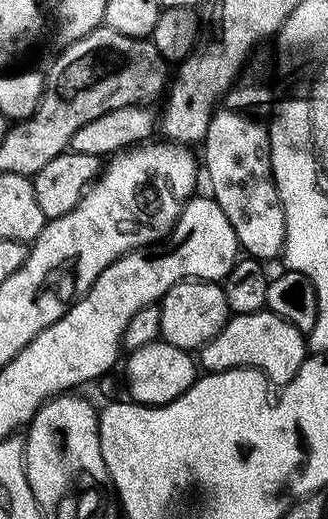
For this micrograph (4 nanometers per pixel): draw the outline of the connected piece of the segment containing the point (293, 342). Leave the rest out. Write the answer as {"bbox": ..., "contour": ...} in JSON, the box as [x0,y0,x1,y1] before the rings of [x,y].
{"bbox":[199,309,307,385],"contour":[[[268,309],[246,315],[233,315],[225,322],[225,328],[210,343],[200,348],[199,363],[209,373],[236,371],[239,367],[256,369],[268,376],[274,384],[284,385],[296,377],[301,364],[307,358],[305,339],[306,336],[295,329],[295,325],[283,321]]]}

